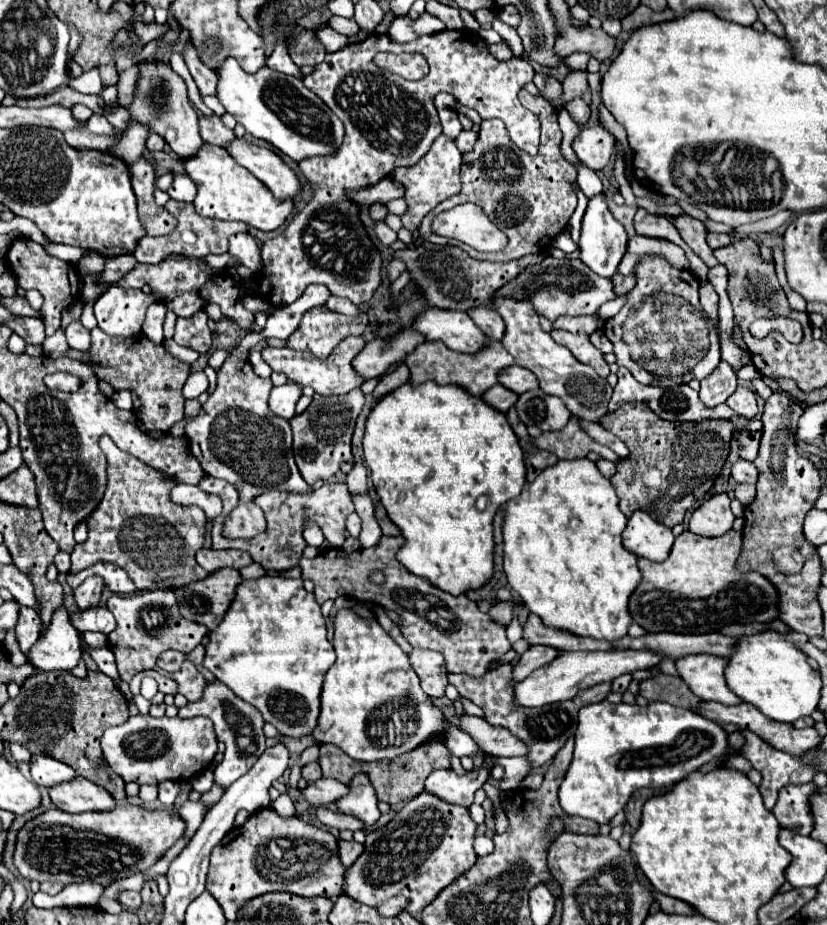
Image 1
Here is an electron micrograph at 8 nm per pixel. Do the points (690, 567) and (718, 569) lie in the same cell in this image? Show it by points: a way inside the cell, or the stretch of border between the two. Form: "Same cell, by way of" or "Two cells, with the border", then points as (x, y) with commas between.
Same cell, by way of (704, 568)

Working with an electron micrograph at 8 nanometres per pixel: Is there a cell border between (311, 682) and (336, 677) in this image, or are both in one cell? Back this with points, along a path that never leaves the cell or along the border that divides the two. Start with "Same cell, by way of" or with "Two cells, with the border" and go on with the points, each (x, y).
Two cells, with the border (310, 735), (313, 728), (317, 725), (319, 717), (320, 693), (322, 692), (325, 674), (331, 669), (336, 660), (336, 652), (332, 642)

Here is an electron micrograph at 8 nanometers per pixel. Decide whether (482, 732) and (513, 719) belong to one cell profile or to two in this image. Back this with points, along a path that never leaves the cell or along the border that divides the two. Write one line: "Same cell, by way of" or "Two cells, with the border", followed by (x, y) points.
Two cells, with the border (484, 718), (491, 726), (508, 728), (512, 735), (519, 737), (519, 740), (522, 740), (528, 748), (527, 755), (524, 757)

